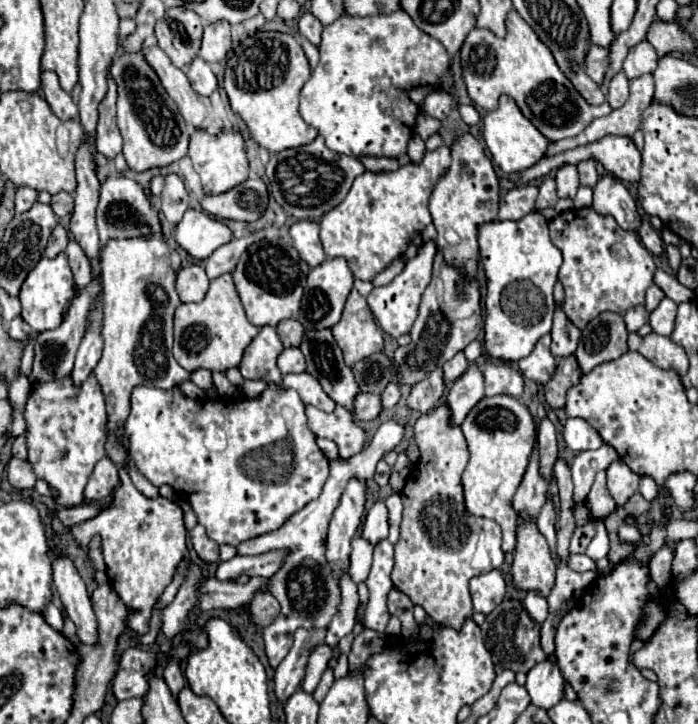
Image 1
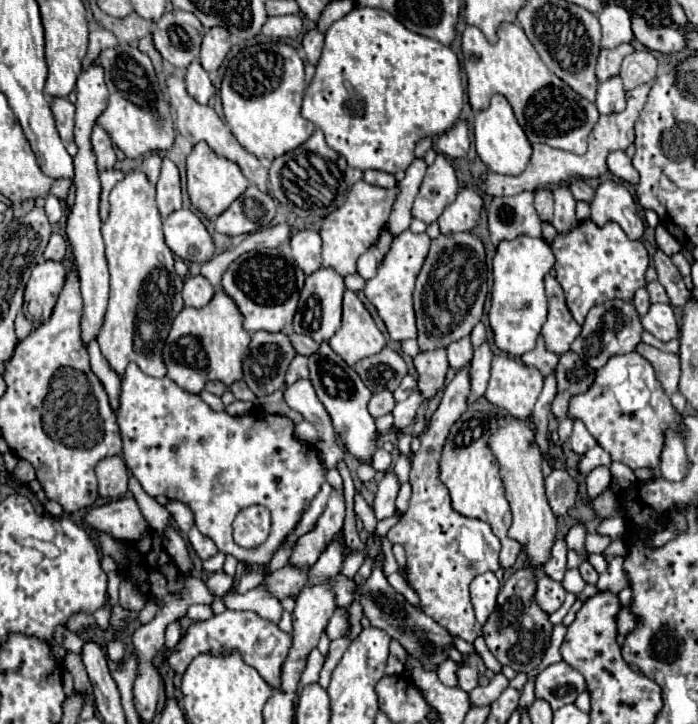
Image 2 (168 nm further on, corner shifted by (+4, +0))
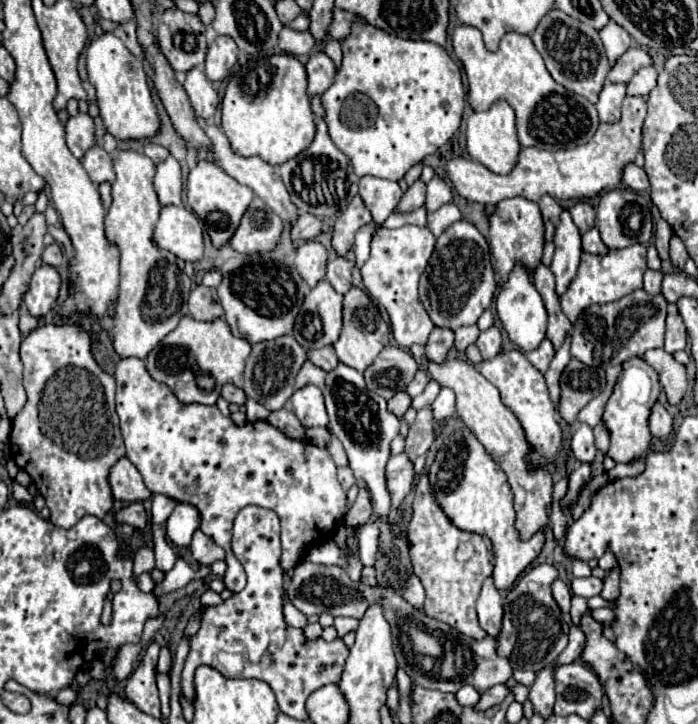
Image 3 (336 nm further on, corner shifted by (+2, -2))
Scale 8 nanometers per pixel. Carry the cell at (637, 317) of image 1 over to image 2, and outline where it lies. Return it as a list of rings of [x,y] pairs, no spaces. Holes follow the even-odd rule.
[[[640,288],[640,290],[634,294],[634,306],[638,308],[638,314],[640,314],[640,316],[644,316],[644,314],[648,312],[648,308],[652,306],[646,288]]]

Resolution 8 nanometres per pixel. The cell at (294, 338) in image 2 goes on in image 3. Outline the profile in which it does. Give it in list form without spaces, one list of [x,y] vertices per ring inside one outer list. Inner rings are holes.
[[[324,346],[320,350],[308,350],[308,360],[314,362],[318,368],[322,370],[332,370],[336,364],[338,364],[338,358],[336,358],[336,352],[332,346]]]

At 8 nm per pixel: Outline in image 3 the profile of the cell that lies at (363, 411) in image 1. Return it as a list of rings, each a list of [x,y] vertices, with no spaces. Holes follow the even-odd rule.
[[[406,392],[394,394],[394,396],[388,400],[388,410],[390,410],[394,416],[402,418],[404,412],[410,408],[410,402],[412,402],[412,398],[410,398]]]

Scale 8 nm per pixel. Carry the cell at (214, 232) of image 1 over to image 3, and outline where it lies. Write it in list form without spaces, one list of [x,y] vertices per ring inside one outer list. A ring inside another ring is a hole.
[[[164,206],[160,210],[154,240],[160,248],[186,262],[198,262],[204,256],[202,224],[184,206]]]

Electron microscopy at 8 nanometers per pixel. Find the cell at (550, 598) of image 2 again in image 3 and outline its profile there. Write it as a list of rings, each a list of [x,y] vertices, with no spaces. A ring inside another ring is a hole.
[[[556,580],[554,584],[552,584],[552,596],[556,598],[556,604],[560,606],[560,610],[562,610],[562,614],[568,614],[568,610],[570,610],[570,588],[562,582],[562,580]]]

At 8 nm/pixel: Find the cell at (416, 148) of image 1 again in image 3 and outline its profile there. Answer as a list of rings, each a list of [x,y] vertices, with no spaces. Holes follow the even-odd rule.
[[[418,178],[412,186],[408,186],[408,190],[402,194],[400,198],[400,206],[396,206],[394,212],[398,214],[408,214],[418,210],[424,204],[424,196],[426,196],[426,184]]]

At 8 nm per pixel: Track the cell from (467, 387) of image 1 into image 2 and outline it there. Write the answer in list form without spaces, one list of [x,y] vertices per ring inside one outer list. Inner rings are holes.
[[[482,342],[476,350],[474,350],[474,358],[472,358],[472,388],[470,388],[470,402],[476,402],[478,398],[484,396],[486,392],[486,384],[490,378],[490,362],[492,362],[492,350],[488,346],[488,342]]]

